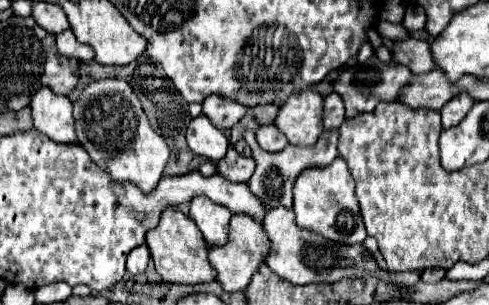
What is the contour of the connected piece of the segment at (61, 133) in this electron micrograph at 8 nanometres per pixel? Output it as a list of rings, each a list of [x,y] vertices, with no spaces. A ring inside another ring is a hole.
[[[42,87],[30,99],[34,127],[48,135],[52,141],[78,143],[74,131],[72,103],[66,95],[54,93],[50,87]]]

